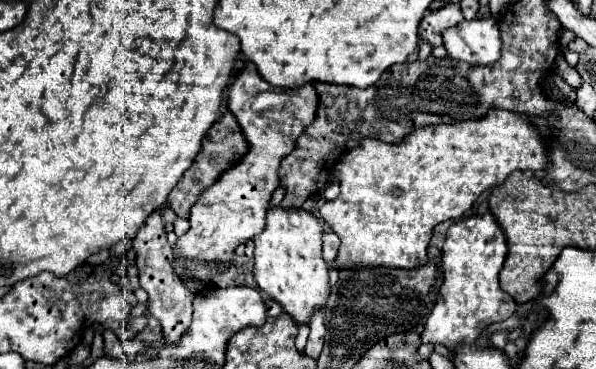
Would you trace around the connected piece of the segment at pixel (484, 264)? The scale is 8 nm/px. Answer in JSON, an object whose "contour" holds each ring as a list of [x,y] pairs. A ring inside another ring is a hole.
{"contour":[[[489,211],[485,215],[461,219],[447,229],[447,239],[443,245],[445,281],[421,335],[423,343],[443,343],[445,347],[453,347],[457,343],[473,343],[487,323],[505,321],[515,313],[517,303],[513,297],[505,295],[503,289],[499,289],[499,271],[505,257],[505,233]]]}

